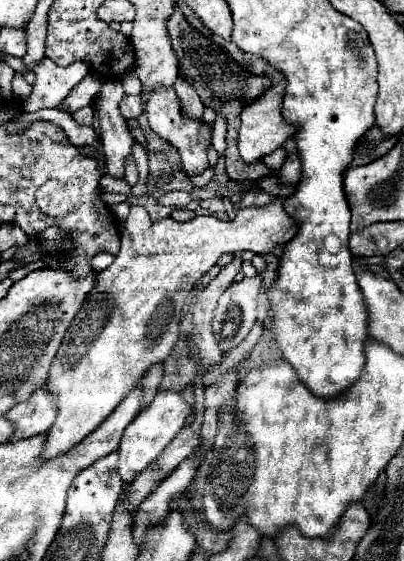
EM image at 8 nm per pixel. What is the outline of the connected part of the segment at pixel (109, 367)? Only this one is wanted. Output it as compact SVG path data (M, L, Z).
M278 196L272 198L266 206L242 208L238 210L234 220L196 216L190 222L176 222L172 218L152 222L142 206L132 206L130 216L124 220L124 230L120 234L122 248L116 260L106 270L98 272L94 290L88 294L78 316L72 320L56 358L52 360L46 384L56 398L58 416L54 420L54 426L46 434L46 448L40 454L42 460L60 456L74 448L78 442L82 442L82 438L94 432L114 412L114 408L140 382L140 378L152 364L164 362L170 356L178 340L180 316L190 290L212 266L216 266L222 254L236 254L244 250L250 250L254 254L266 254L274 246L286 244L294 238L298 222L286 214L284 200L286 198Z

